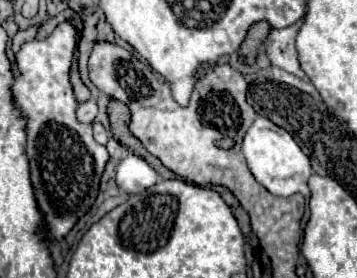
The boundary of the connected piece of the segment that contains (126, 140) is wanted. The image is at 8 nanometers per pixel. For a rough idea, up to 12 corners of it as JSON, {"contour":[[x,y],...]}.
{"contour":[[110,100],[106,112],[112,136],[130,152],[142,156],[164,178],[170,170],[128,132],[130,110]]}

